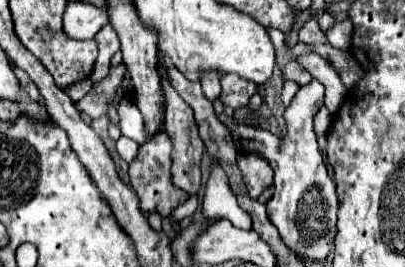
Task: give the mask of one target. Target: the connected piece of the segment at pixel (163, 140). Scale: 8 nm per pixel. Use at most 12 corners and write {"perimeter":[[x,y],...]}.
{"perimeter":[[167,130],[129,166],[143,212],[169,216],[189,194],[173,184]]}

